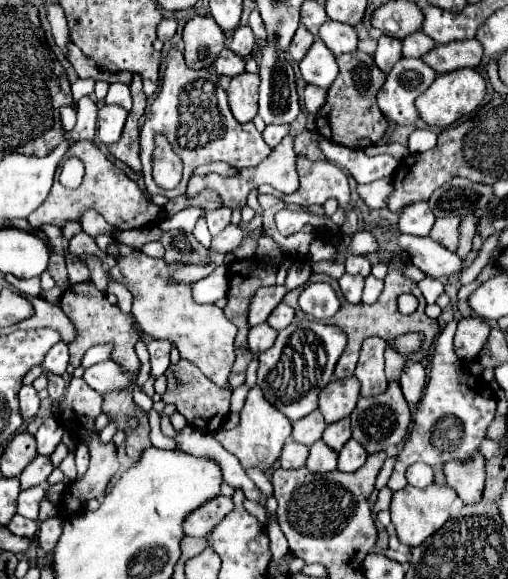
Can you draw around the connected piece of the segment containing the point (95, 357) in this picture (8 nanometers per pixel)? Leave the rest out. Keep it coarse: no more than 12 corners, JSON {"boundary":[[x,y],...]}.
{"boundary":[[112,345],[90,347],[82,357],[82,367],[108,359]]}

